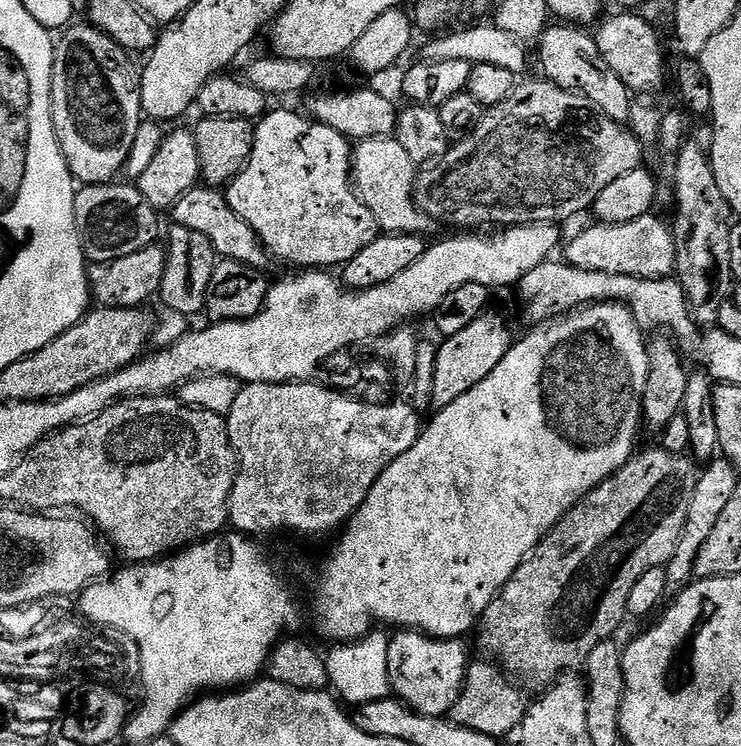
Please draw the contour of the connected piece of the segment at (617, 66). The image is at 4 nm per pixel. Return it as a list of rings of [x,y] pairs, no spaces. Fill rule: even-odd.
[[[620,10],[609,20],[599,21],[600,29],[595,29],[598,54],[606,58],[606,66],[626,82],[626,86],[636,94],[656,94],[664,84],[664,46],[656,33],[657,25],[643,14],[632,10]]]

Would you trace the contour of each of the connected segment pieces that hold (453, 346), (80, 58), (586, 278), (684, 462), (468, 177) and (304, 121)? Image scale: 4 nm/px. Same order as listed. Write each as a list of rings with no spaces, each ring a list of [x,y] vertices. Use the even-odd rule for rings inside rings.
[[[485,310],[480,317],[466,330],[461,330],[459,334],[443,337],[439,341],[436,350],[436,361],[434,362],[434,378],[432,379],[431,403],[437,409],[450,406],[450,402],[455,402],[466,394],[466,390],[474,390],[482,378],[486,378],[506,358],[506,354],[512,349],[514,335],[508,329],[508,324],[493,310]]]
[[[87,22],[78,24],[69,27],[55,41],[56,53],[52,67],[52,121],[56,141],[66,158],[66,166],[72,172],[73,180],[84,186],[110,184],[119,177],[116,176],[119,172],[121,175],[125,171],[130,150],[134,146],[134,138],[138,138],[138,130],[142,123],[140,81],[134,72],[132,76],[132,68],[127,64],[127,60],[130,60],[129,53],[119,48],[99,28],[93,28]]]
[[[549,258],[543,264],[534,266],[534,270],[530,270],[530,274],[523,276],[518,285],[524,316],[528,320],[533,320],[531,322],[533,325],[539,326],[569,315],[581,306],[619,302],[627,304],[632,309],[641,328],[645,330],[669,328],[681,349],[703,346],[704,340],[700,337],[701,329],[692,318],[692,310],[688,306],[688,300],[684,296],[684,288],[680,285],[679,279],[638,280],[633,276],[604,275],[601,272],[575,268],[567,262],[555,264],[554,261],[555,259]]]
[[[655,447],[650,449],[649,452],[642,453],[643,451],[641,451],[639,454],[633,455],[626,466],[619,468],[613,476],[603,480],[595,490],[581,498],[545,534],[542,543],[532,551],[532,555],[524,563],[518,566],[518,570],[510,578],[510,582],[506,582],[503,592],[500,593],[497,599],[492,600],[488,609],[484,611],[484,615],[481,616],[478,625],[480,644],[492,655],[489,657],[499,664],[505,673],[511,674],[513,677],[521,676],[530,687],[544,690],[555,684],[561,676],[583,669],[585,659],[590,654],[590,650],[594,650],[594,646],[598,646],[604,640],[613,639],[617,635],[615,632],[619,630],[620,623],[626,620],[628,616],[626,602],[630,598],[630,590],[634,587],[634,582],[638,582],[638,578],[642,578],[642,574],[646,574],[646,570],[663,568],[670,562],[675,548],[678,547],[678,538],[682,538],[682,526],[686,526],[686,510],[690,510],[690,498],[694,498],[694,486],[696,485],[698,468],[695,468],[697,465],[687,455],[665,452],[663,447]]]
[[[543,78],[528,80],[525,84],[523,81],[517,83],[516,88],[510,94],[510,98],[506,98],[506,102],[502,102],[496,108],[487,109],[482,123],[468,137],[457,139],[435,167],[424,166],[419,169],[414,189],[414,199],[421,212],[435,218],[439,223],[441,220],[444,224],[453,224],[456,227],[453,229],[456,230],[480,230],[483,229],[480,228],[483,224],[500,224],[496,226],[515,226],[517,224],[559,225],[560,220],[568,220],[571,216],[586,211],[587,208],[589,211],[595,205],[598,194],[602,194],[602,190],[606,190],[606,186],[610,186],[610,182],[622,178],[622,174],[630,174],[630,170],[641,167],[640,148],[642,148],[642,142],[636,137],[635,132],[629,130],[619,120],[611,120],[608,116],[600,115],[589,104],[585,96],[581,96],[567,88],[559,88],[556,84],[552,84],[549,80]]]
[[[280,108],[269,111],[256,124],[256,137],[254,138],[254,150],[248,159],[248,165],[240,171],[232,183],[227,185],[226,199],[230,210],[234,210],[234,214],[238,214],[238,218],[242,218],[242,222],[246,222],[246,226],[250,226],[250,230],[256,232],[256,237],[260,239],[261,244],[273,257],[276,256],[280,260],[285,260],[288,264],[297,264],[300,270],[332,270],[335,264],[345,266],[359,254],[365,250],[366,246],[370,246],[378,237],[378,229],[376,227],[376,219],[370,214],[370,210],[364,205],[356,189],[352,183],[352,153],[353,145],[342,134],[338,134],[338,130],[330,130],[330,126],[322,126],[316,120],[309,118],[307,115],[299,116],[296,112],[287,112],[286,109]]]

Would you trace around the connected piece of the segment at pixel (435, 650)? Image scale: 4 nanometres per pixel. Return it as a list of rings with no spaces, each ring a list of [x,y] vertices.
[[[400,630],[388,641],[388,686],[391,695],[423,716],[447,717],[458,702],[470,657],[463,639],[437,640],[415,630]]]

